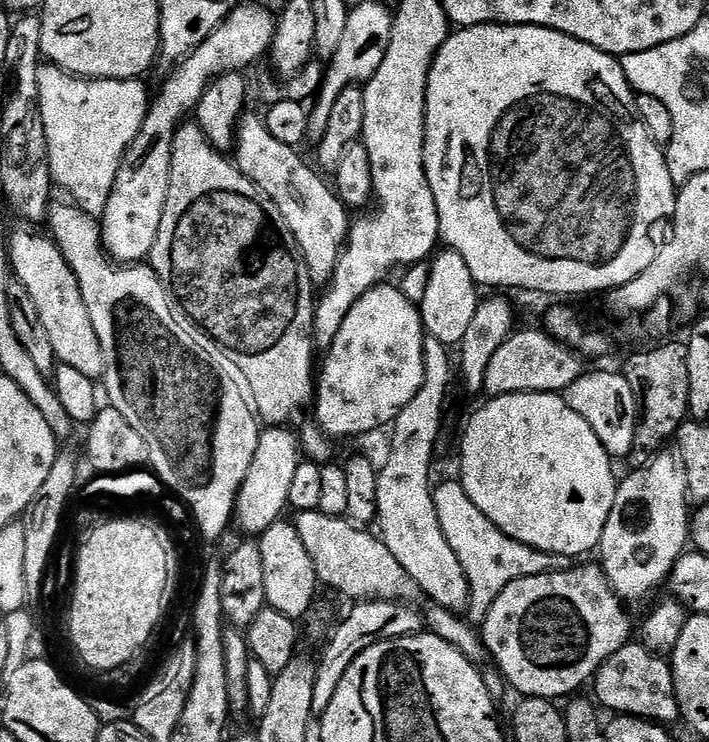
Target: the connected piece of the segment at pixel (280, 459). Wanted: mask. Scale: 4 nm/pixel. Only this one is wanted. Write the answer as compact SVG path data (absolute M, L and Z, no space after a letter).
M268 426L261 431L258 448L254 450L254 462L250 462L250 470L246 470L246 478L242 482L240 493L236 495L234 520L236 524L240 523L242 531L252 535L249 537L256 538L261 532L270 530L270 526L274 526L274 522L278 522L289 511L290 485L301 462L302 445L295 431L292 433L288 426Z

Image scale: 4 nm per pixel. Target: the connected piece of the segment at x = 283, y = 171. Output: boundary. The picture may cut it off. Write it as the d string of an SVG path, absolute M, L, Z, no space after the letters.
M259 115L239 117L235 152L234 163L240 173L254 182L254 186L258 186L258 190L262 190L262 194L278 206L278 214L286 218L286 226L290 226L290 234L294 234L294 242L300 247L300 257L308 267L313 285L327 285L334 274L340 252L348 241L349 209L344 207L329 181L327 184L324 181L327 179L311 163L308 165L296 148L286 146L286 142L278 142L278 138L270 134Z

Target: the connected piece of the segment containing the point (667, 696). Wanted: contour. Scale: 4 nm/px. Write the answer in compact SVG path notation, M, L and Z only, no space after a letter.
M639 642L624 644L622 650L608 656L596 671L595 684L599 707L609 708L612 714L639 716L641 720L650 720L661 726L672 726L675 720L681 719L671 663L665 657L655 656Z

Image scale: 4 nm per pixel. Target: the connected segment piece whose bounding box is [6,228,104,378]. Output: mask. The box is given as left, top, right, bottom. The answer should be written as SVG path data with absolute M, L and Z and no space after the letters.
M24 228L15 232L16 229L6 240L12 275L15 283L23 286L37 307L38 318L42 318L42 326L46 326L46 335L50 338L50 346L54 346L57 361L91 378L103 377L102 346L98 334L94 334L90 314L86 314L86 302L82 302L78 278L74 278L74 270L70 270L66 258L62 258L62 250L58 250L47 235L39 236Z

